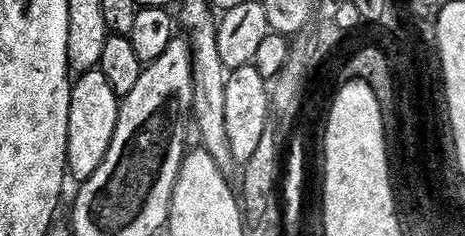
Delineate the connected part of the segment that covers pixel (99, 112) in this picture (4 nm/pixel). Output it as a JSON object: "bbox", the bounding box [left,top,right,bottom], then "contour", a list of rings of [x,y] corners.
{"bbox":[68,68,122,184],"contour":[[[99,68],[85,71],[79,78],[71,94],[68,166],[71,179],[73,176],[78,184],[83,184],[95,177],[108,152],[111,153],[111,141],[114,139],[122,102]]]}

